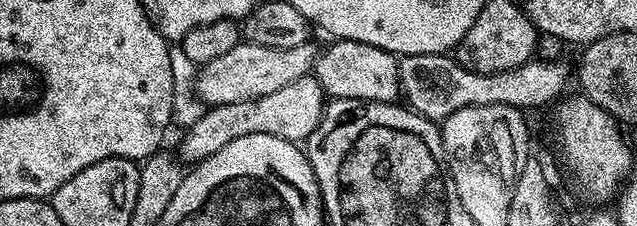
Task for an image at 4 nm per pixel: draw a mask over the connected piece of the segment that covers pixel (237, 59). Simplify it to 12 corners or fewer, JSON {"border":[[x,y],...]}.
{"border":[[240,41],[198,68],[213,107],[266,97],[312,74],[317,47]]}

